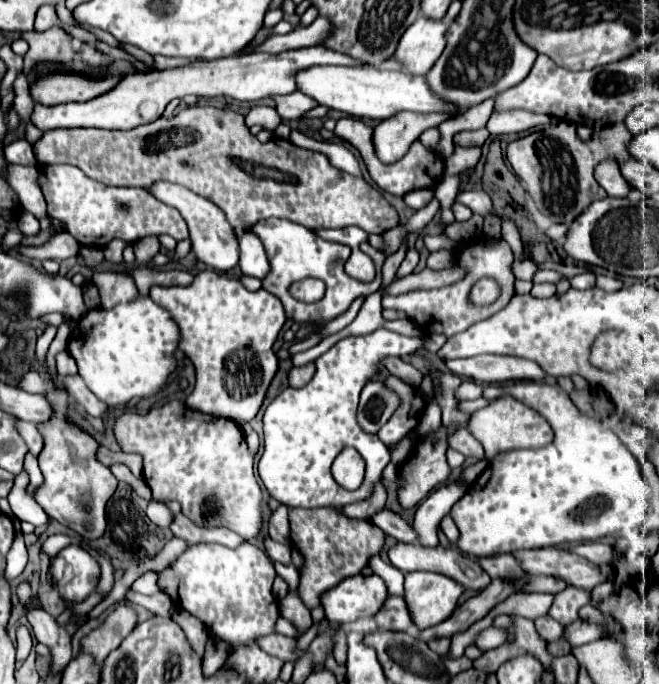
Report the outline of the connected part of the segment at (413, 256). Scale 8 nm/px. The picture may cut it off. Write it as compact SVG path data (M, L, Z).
M408 251L406 253L406 259L402 261L402 265L398 267L398 271L396 271L396 279L402 279L402 277L406 277L406 275L410 275L412 271L414 271L414 267L418 265L418 251Z

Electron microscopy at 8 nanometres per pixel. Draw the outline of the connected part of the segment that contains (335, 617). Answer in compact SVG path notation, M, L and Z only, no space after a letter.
M354 575L354 577L340 581L334 589L326 591L322 595L322 607L324 607L326 619L330 623L352 623L360 617L374 617L386 599L388 599L388 587L386 587L382 577L378 577L378 575L368 575L368 577Z

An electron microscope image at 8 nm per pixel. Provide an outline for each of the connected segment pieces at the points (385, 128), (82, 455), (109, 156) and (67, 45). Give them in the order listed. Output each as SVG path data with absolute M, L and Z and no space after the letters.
M396 113L396 117L384 119L374 127L372 135L376 157L382 163L400 161L422 131L438 127L444 119L448 119L444 113Z
M64 315L64 323L58 327L58 333L54 337L54 341L50 343L46 359L44 362L42 375L48 380L48 393L46 399L52 403L54 407L54 417L48 423L40 423L38 429L44 435L44 449L38 457L40 469L44 473L44 485L36 491L36 501L40 503L40 507L56 521L60 521L62 525L70 527L72 531L76 531L82 539L80 545L84 549L90 547L92 539L102 537L104 529L106 529L106 503L108 499L114 495L116 487L118 487L118 479L114 479L114 475L110 473L108 467L104 467L100 461L96 461L94 457L94 445L84 445L80 429L70 425L64 417L64 409L68 408L68 394L65 388L56 386L51 382L56 373L55 356L58 351L65 351L70 339L70 325L68 321L72 321L70 317Z
M186 107L172 119L156 119L148 125L134 127L130 131L108 131L108 129L52 129L34 145L36 159L44 163L70 163L80 167L88 177L116 187L152 187L156 181L178 183L200 197L210 199L218 205L230 225L242 233L252 229L258 221L270 217L290 219L312 231L318 229L340 229L356 225L366 233L384 233L398 225L396 209L360 177L338 171L328 163L322 153L300 149L290 141L272 139L260 143L246 127L244 117L230 109L216 107Z
M52 27L44 33L28 31L22 33L22 39L26 39L30 45L28 53L24 55L24 75L34 71L40 63L56 63L70 67L74 61L72 37L68 37L60 27Z

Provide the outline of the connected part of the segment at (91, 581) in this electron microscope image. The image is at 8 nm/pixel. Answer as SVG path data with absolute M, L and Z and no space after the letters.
M74 543L52 559L50 575L52 585L66 601L82 601L96 589L100 567L88 551Z

